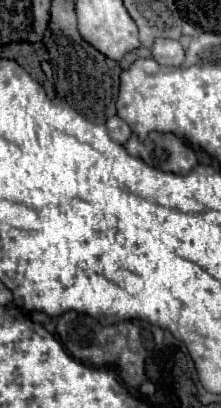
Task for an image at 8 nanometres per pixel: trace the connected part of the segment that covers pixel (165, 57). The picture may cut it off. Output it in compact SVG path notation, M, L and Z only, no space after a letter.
M158 39L152 47L152 57L160 65L170 65L170 67L180 67L184 63L184 49L178 41L172 39Z

